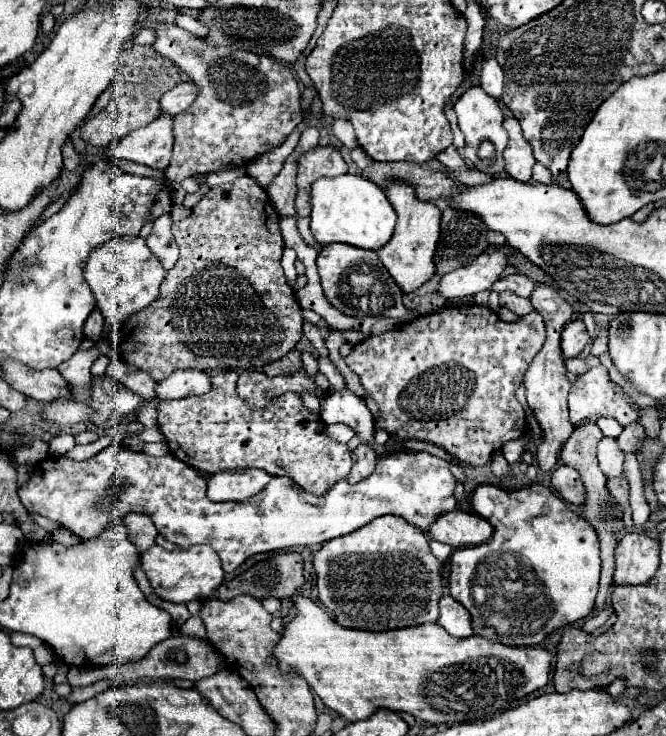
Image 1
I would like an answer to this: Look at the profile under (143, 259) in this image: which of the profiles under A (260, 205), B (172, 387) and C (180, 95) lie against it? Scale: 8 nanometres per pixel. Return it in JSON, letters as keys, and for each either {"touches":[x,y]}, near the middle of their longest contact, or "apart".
{"A":{"touches":[145,306]},"B":"apart","C":"apart"}

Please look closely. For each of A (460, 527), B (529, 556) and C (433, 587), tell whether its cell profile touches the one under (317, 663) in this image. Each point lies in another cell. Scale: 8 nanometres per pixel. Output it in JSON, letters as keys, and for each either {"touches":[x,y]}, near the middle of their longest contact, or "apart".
{"A":"apart","B":{"touches":[504,643]},"C":{"touches":[378,631]}}

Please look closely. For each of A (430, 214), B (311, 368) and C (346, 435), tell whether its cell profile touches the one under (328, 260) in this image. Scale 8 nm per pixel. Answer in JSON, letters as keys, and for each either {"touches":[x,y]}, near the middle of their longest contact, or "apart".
{"A":{"touches":[389,273]},"B":"apart","C":"apart"}

